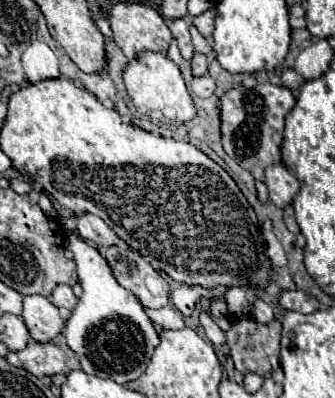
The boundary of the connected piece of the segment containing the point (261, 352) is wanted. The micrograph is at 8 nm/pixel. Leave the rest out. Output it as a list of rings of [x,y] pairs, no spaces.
[[[236,320],[226,332],[236,370],[268,376],[280,362],[280,338],[282,324],[278,320],[272,320],[270,326],[262,326],[256,320]]]

